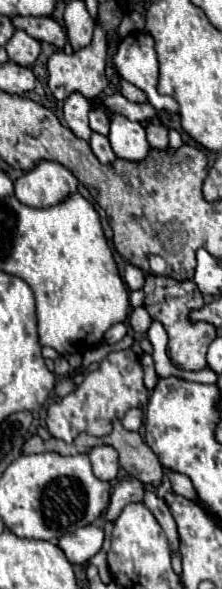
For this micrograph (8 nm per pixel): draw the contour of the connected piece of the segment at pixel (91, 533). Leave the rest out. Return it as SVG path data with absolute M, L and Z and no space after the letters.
M89 524L89 526L77 528L75 532L63 536L59 540L59 548L65 552L69 562L85 564L89 558L93 558L101 550L103 540L105 540L103 528Z

